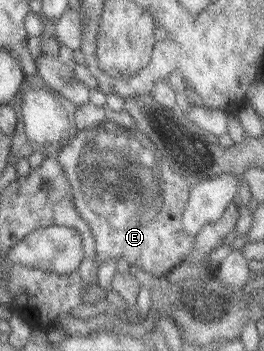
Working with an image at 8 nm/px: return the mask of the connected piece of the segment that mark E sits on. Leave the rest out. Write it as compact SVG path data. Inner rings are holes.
M105 119L85 130L76 130L71 139L64 140L51 154L70 185L77 213L88 223L94 237L98 265L124 257L129 264L144 271L145 276L156 279L181 263L191 251L193 235L187 235L181 225L190 184L169 167L151 141L136 128L130 130Z

